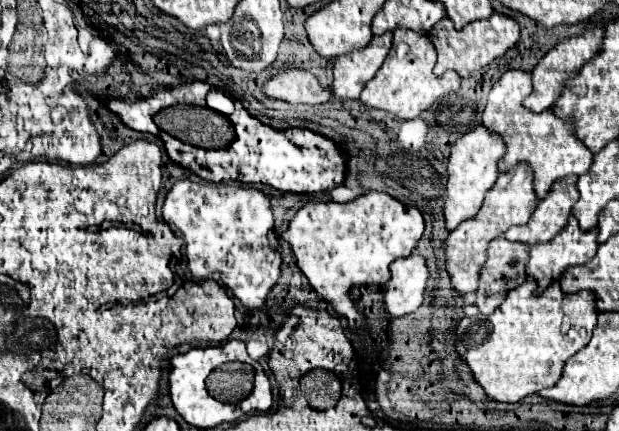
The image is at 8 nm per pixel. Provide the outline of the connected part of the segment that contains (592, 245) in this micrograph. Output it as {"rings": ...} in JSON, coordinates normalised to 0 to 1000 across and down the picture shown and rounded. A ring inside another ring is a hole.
{"rings":[[[921,501],[921,506],[918,506],[918,520],[908,529],[908,538],[898,543],[892,557],[856,571],[856,599],[853,599],[853,608],[850,608],[850,636],[869,654],[869,677],[876,677],[879,668],[885,668],[895,650],[901,650],[905,636],[908,636],[914,622],[943,613],[943,608],[950,608],[953,599],[960,599],[963,575],[966,575],[963,548],[966,548],[966,534],[940,538],[940,534],[934,529],[934,510],[931,510],[927,501]]]}

